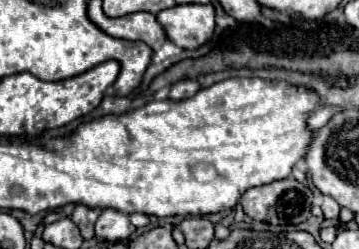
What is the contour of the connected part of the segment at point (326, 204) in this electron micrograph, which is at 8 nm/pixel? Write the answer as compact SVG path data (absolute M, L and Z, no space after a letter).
M325 196L323 198L323 214L325 214L325 218L327 220L333 220L333 218L337 218L339 216L339 210L341 210L341 206L331 198L331 196Z

